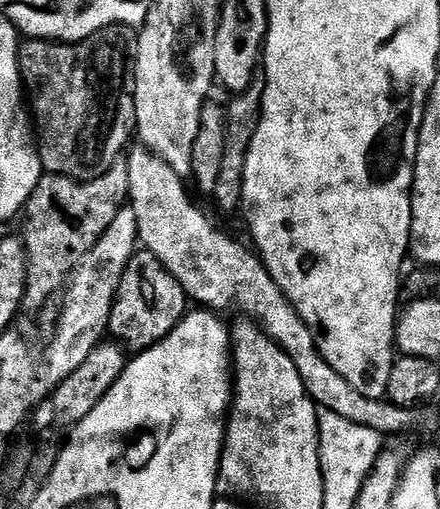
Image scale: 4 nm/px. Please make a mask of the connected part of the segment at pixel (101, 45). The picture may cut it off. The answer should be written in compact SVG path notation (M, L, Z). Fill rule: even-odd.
M109 26L103 30L96 31L92 36L88 36L79 42L59 44L53 40L31 38L23 41L21 45L19 45L18 67L22 73L22 84L25 93L28 95L28 110L32 115L32 126L36 131L38 155L42 161L42 169L45 173L59 174L65 178L72 178L76 182L91 182L100 176L104 176L104 172L108 172L108 168L112 168L112 164L116 164L123 157L124 151L131 145L132 135L136 130L134 124L134 121L136 120L136 100L134 99L134 60L137 56L138 35L135 27L132 26Z

